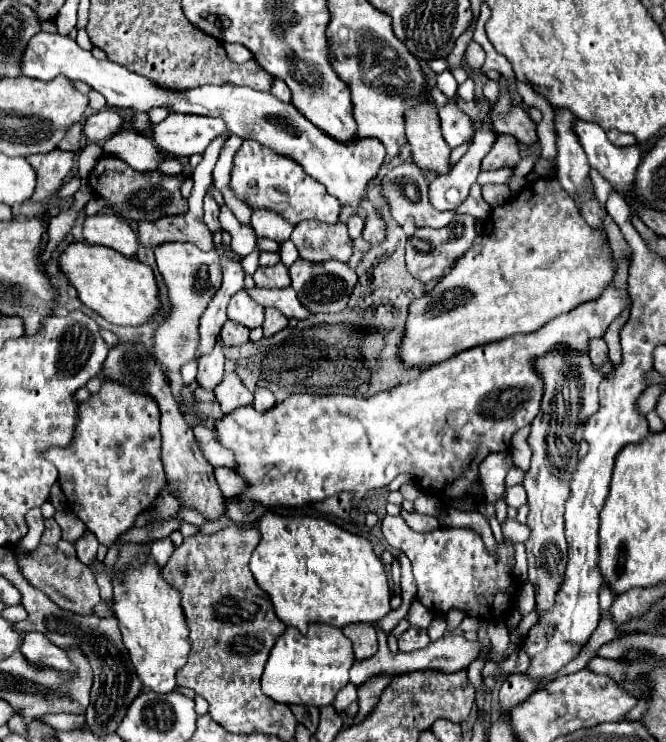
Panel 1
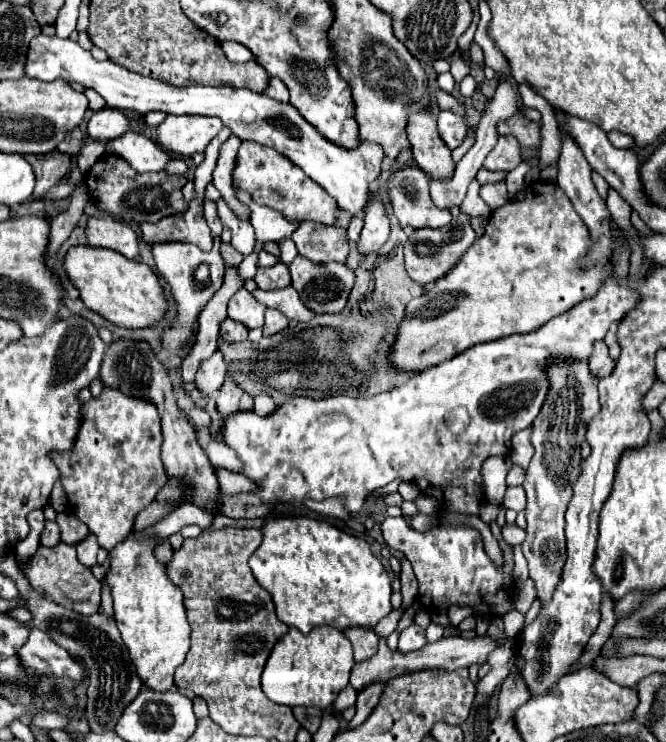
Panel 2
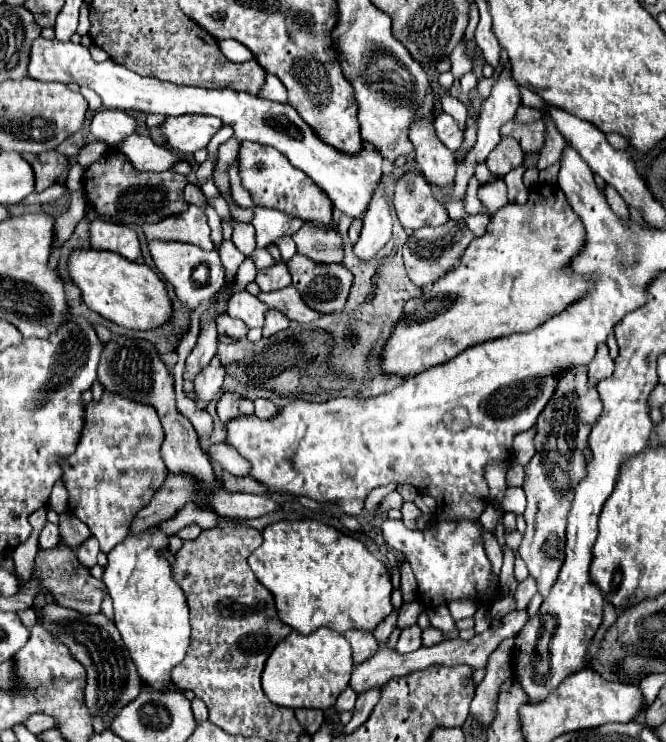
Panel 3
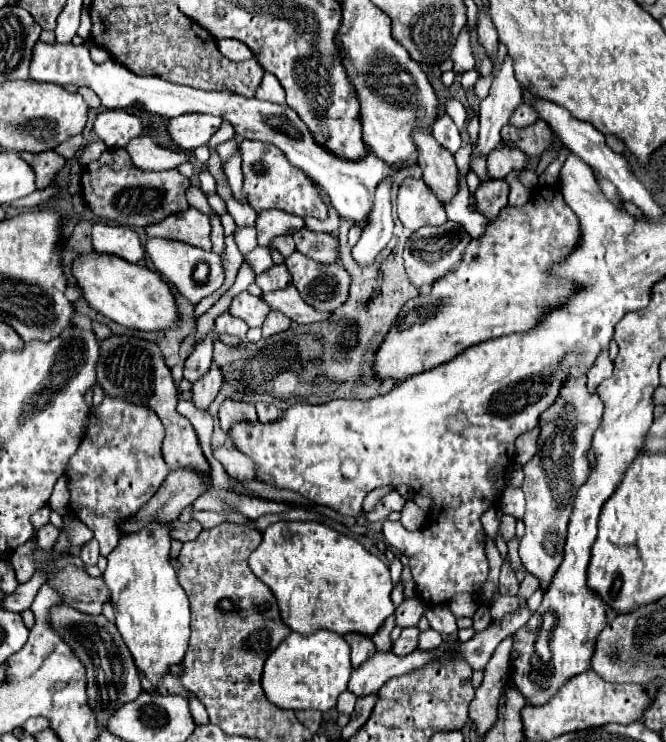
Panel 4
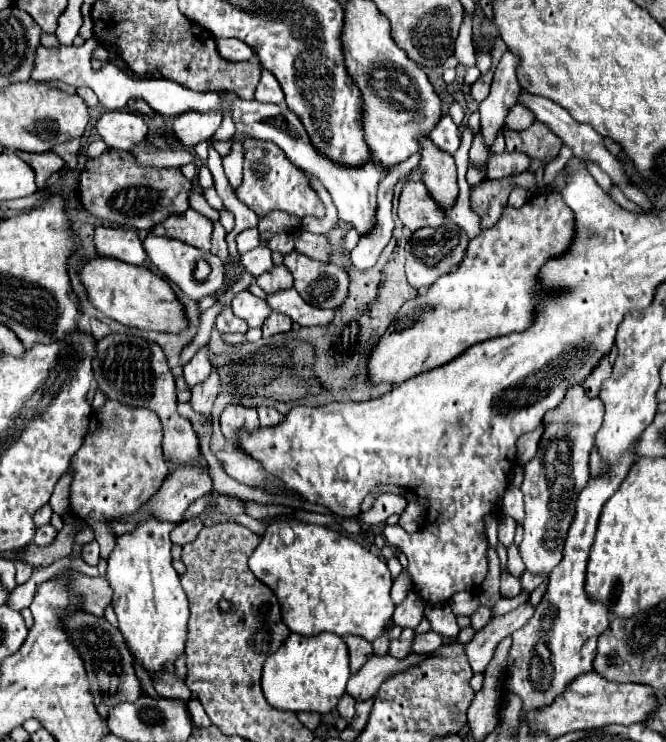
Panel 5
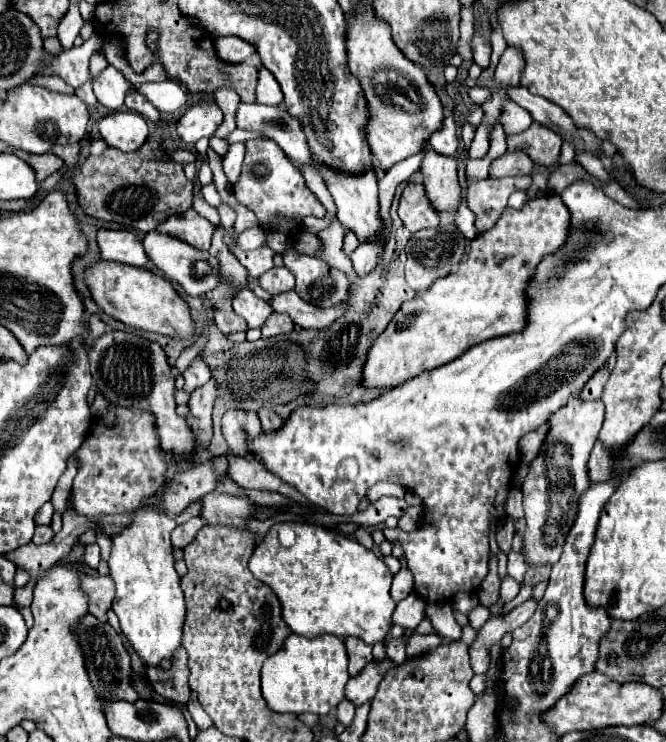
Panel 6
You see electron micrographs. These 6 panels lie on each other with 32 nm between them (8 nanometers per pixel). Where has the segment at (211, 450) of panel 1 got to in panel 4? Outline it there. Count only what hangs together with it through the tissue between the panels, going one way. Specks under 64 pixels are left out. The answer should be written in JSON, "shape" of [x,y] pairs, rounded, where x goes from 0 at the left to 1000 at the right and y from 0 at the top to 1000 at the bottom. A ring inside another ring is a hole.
{"shape":[[[327,604],[321,606],[324,620],[336,628],[336,633],[342,636],[345,644],[357,647],[357,650],[369,650],[369,647],[390,647],[384,642],[384,625],[378,625],[378,620],[372,615],[366,615],[357,604]]]}

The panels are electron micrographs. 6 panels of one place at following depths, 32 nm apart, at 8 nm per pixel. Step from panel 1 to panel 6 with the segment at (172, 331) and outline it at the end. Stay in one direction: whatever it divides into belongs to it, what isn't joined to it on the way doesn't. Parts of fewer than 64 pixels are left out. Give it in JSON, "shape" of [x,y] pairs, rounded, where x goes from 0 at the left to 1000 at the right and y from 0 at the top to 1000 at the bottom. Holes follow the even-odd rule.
{"shape":[[[237,310],[222,313],[222,315],[216,318],[216,326],[213,326],[213,329],[216,329],[216,337],[219,337],[222,348],[246,367],[246,372],[255,375],[258,380],[267,380],[285,399],[306,399],[312,391],[318,391],[318,388],[327,385],[327,380],[330,380],[330,375],[327,375],[327,367],[330,367],[327,348],[315,345],[312,340],[294,337],[291,332],[285,332],[285,329],[279,329],[279,326],[273,326],[273,323],[267,323],[264,318],[252,318],[252,315],[243,315],[243,313],[237,313]],[[294,350],[312,353],[315,369],[309,369],[306,375],[294,375],[291,367],[288,367],[288,358],[291,358]]]}

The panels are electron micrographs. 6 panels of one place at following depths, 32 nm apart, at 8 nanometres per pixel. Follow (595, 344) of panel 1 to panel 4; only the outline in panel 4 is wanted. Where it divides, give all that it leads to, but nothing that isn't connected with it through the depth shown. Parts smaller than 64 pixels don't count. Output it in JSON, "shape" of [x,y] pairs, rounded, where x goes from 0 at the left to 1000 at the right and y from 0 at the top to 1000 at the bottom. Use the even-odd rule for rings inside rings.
{"shape":[[[907,472],[907,474],[898,480],[898,485],[892,488],[892,493],[886,496],[886,501],[883,501],[883,512],[880,512],[883,528],[892,531],[895,523],[898,523],[898,518],[919,504],[919,496],[922,496],[922,493],[919,493],[919,488],[916,488],[916,482],[913,482],[913,474]]]}

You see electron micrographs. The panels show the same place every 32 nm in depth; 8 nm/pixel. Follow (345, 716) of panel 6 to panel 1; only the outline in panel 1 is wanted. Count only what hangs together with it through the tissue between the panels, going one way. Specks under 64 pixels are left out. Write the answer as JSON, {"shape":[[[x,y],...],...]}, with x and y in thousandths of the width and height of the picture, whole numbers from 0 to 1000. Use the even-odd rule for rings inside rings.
{"shape":[[[523,922],[523,925],[517,925],[517,927],[508,933],[508,938],[505,938],[505,943],[502,943],[498,951],[505,954],[505,960],[517,960],[532,943],[535,943],[535,925]]]}

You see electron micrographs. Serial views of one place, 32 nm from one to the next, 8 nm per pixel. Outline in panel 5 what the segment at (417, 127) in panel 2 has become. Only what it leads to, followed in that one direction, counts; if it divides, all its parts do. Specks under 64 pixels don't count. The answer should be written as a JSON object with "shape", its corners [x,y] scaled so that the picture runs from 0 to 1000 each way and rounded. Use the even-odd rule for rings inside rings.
{"shape":[[[634,186],[634,245],[643,253],[643,261],[661,275],[664,283],[679,280],[688,267],[688,245],[685,245],[685,221],[682,213],[664,202],[658,202],[646,186]]]}

